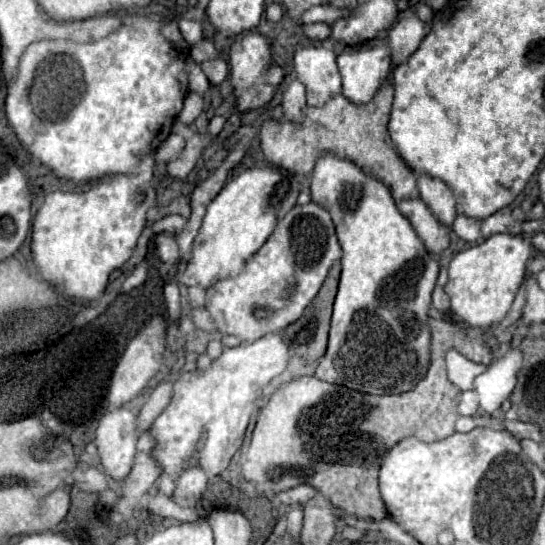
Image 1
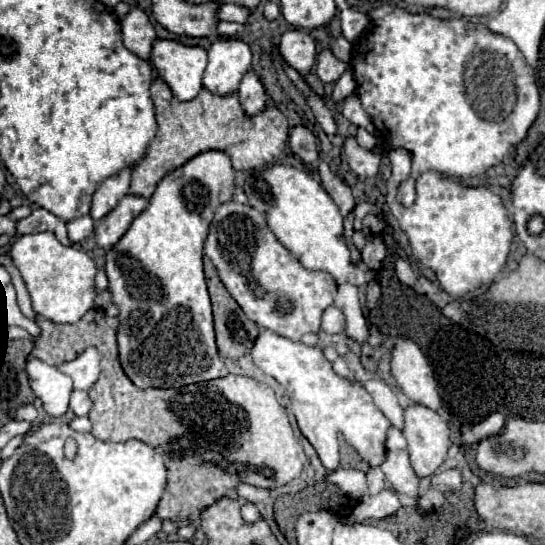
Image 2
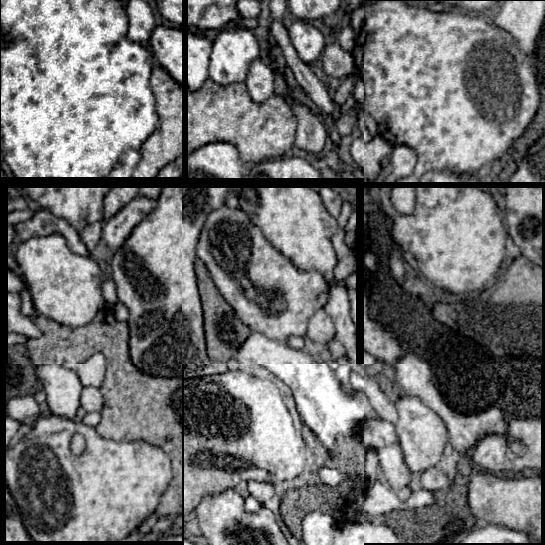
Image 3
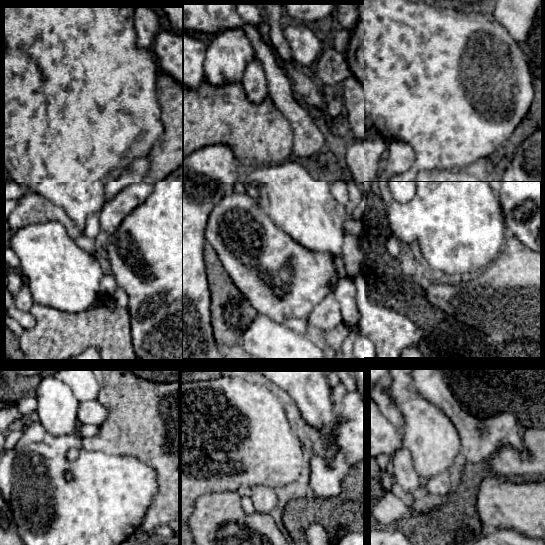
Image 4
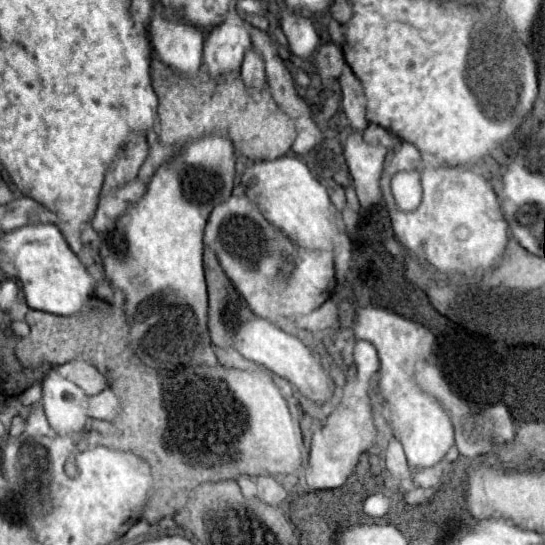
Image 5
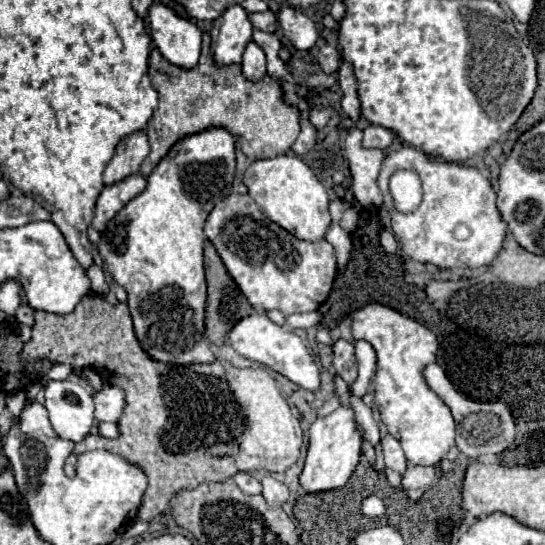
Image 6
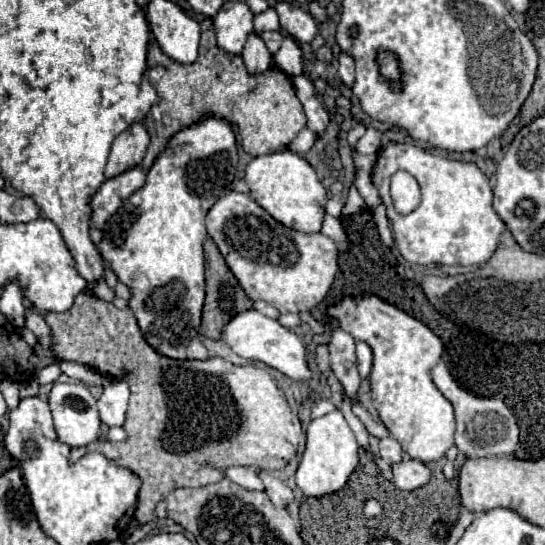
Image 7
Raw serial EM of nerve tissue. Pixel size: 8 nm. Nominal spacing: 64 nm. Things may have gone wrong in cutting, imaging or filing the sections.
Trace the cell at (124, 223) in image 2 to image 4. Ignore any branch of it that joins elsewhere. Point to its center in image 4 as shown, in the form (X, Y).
(117, 210)

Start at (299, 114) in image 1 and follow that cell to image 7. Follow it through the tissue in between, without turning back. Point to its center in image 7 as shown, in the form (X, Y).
(258, 60)

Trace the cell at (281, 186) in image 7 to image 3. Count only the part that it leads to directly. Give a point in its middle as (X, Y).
(291, 217)

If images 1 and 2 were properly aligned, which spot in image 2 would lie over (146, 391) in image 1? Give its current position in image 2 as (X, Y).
(398, 391)

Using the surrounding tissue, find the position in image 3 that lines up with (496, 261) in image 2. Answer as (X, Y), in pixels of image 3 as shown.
(493, 267)

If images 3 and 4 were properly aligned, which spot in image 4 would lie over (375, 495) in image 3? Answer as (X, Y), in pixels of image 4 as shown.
(386, 503)

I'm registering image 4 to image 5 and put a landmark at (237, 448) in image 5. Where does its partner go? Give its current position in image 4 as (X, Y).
(236, 456)

